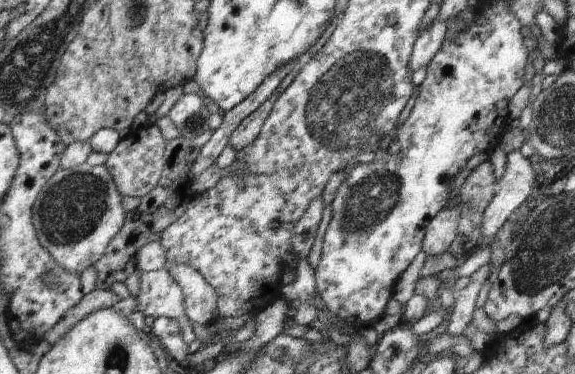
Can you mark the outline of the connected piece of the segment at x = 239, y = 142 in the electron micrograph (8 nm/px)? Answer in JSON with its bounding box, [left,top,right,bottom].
[228,92,280,152]

